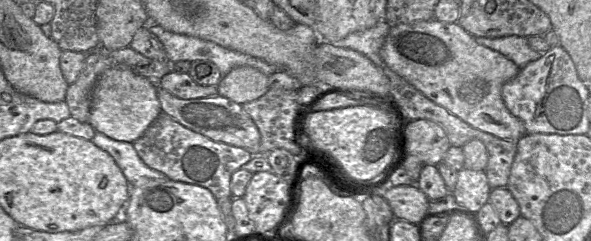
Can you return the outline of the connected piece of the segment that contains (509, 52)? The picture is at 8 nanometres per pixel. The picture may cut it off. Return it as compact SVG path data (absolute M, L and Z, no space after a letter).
M512 35L499 38L474 38L478 44L498 51L512 60L520 69L526 66L529 62L539 59L543 54L533 50L529 46L526 37Z

